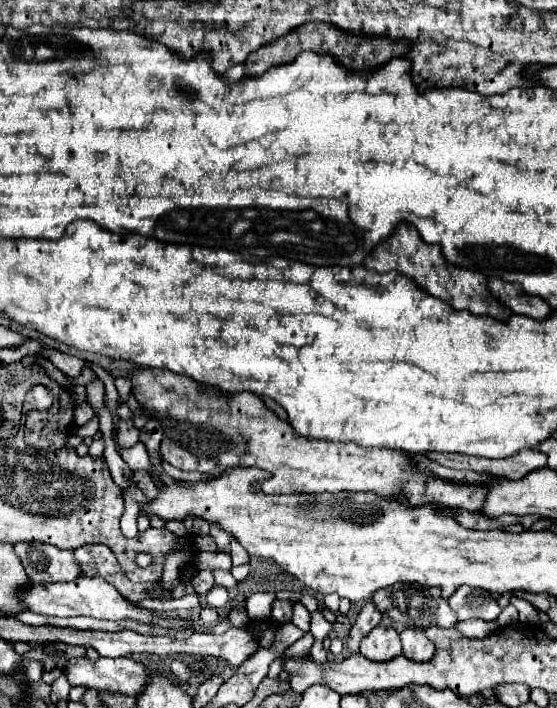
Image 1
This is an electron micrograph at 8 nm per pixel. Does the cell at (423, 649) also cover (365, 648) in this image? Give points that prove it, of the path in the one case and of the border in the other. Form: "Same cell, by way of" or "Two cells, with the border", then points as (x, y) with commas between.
Two cells, with the border (400, 629), (399, 636), (401, 639), (403, 649), (402, 654)

